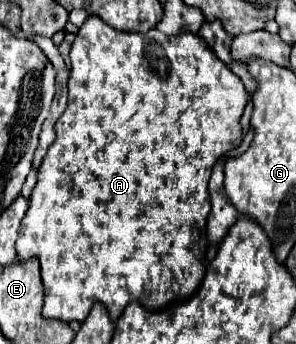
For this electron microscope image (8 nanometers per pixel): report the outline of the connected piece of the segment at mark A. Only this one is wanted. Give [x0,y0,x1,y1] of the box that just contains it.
[16,16,248,322]

